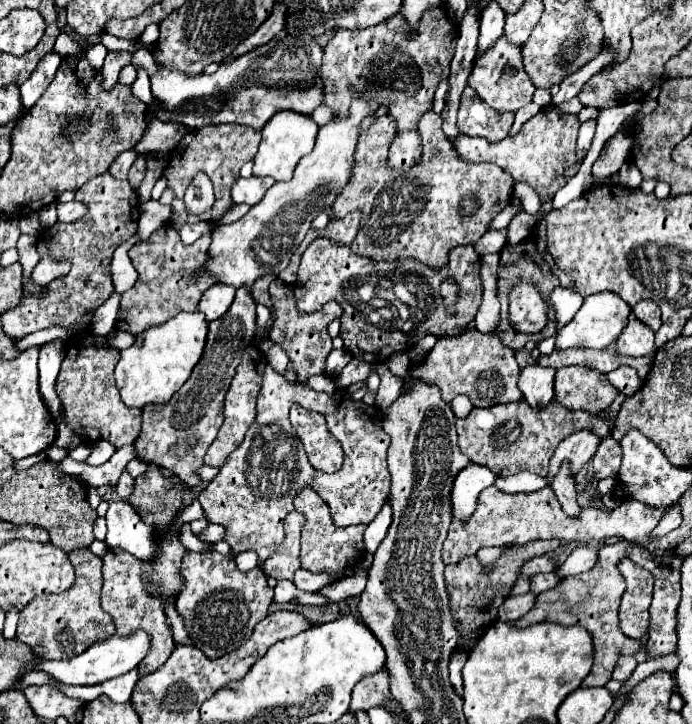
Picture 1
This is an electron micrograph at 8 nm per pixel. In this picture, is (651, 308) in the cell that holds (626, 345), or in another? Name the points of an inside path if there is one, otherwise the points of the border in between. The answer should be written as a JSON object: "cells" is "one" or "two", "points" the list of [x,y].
{"cells":"two","points":[[631,314],[634,314],[642,323],[645,323],[648,327],[650,327],[650,329],[652,329],[653,332],[656,333]]}

